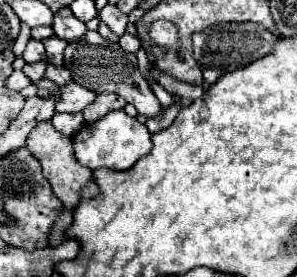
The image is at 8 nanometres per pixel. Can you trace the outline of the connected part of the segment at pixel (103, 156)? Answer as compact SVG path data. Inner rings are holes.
M113 111L93 123L85 123L73 135L73 155L81 165L89 167L91 171L99 167L125 171L133 167L133 163L139 157L147 155L149 151L151 151L151 133L143 123L139 123L135 117L129 117L125 111Z

